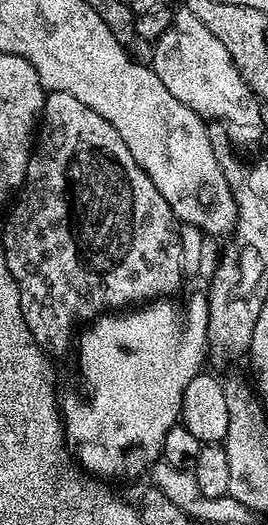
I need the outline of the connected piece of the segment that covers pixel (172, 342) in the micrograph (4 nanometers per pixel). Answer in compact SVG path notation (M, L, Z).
M204 295L191 297L189 300L189 309L186 310L185 316L173 303L174 301L172 299L162 298L146 303L144 306L134 306L128 310L118 310L112 314L99 316L80 333L81 380L85 383L86 400L76 400L73 396L69 396L65 400L64 397L64 399L60 401L59 407L65 426L65 438L71 445L72 451L75 453L76 463L80 465L88 475L94 478L104 478L106 481L109 481L115 479L116 476L144 477L147 470L152 468L158 460L162 459L161 447L163 446L163 438L167 438L167 430L171 430L174 424L178 423L181 415L183 392L187 390L187 384L191 382L191 378L198 376L206 367L205 352L208 353L210 351L208 299L206 299Z

